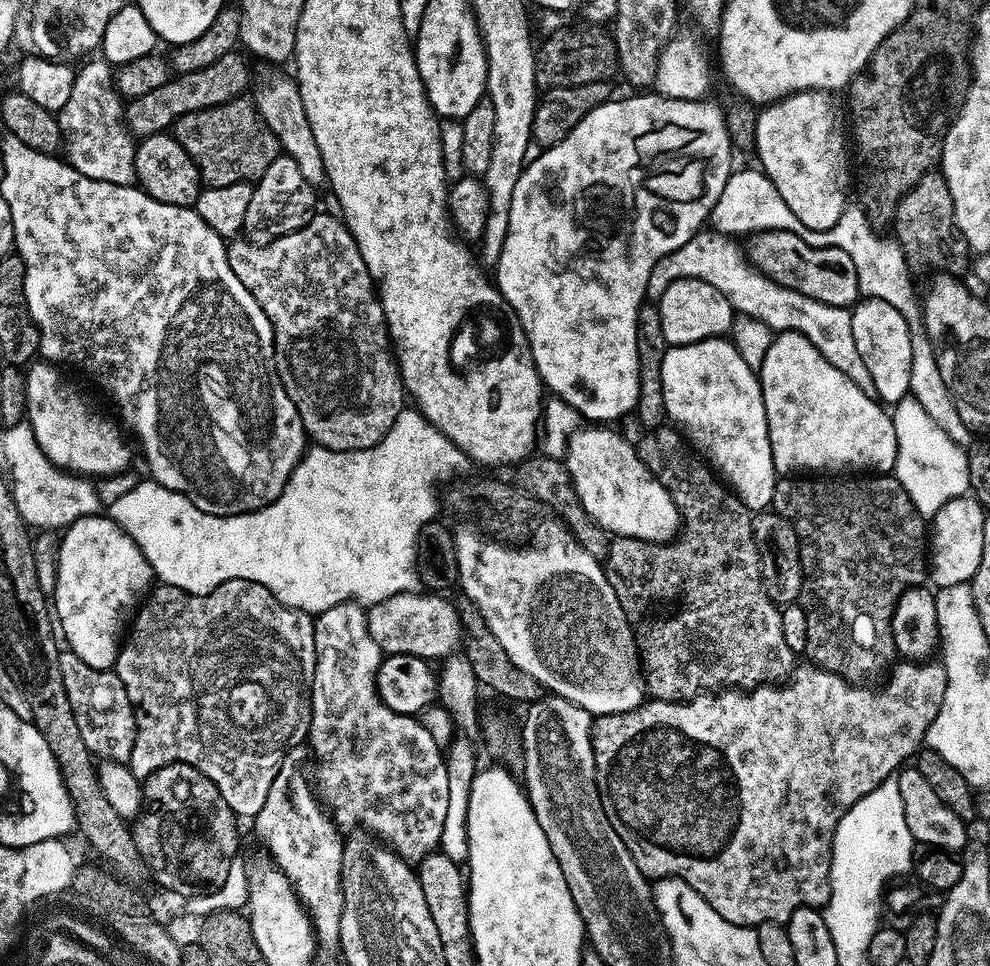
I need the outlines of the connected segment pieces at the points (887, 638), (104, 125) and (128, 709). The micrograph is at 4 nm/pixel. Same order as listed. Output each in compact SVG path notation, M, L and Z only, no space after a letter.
M868 474L863 478L780 478L777 479L774 486L771 507L782 518L791 520L800 543L800 561L804 571L802 596L805 601L808 599L808 604L803 605L806 613L806 650L803 655L822 670L836 672L843 680L853 682L879 681L893 667L898 656L894 646L894 634L892 633L894 606L907 588L919 588L926 580L925 517L920 515L919 510L914 506L914 502L910 502L910 494L906 494L906 490L892 474Z
M103 58L91 60L76 72L74 90L70 90L70 99L58 114L62 148L65 153L68 151L67 163L78 174L86 174L86 178L114 182L118 186L135 185L137 141L122 119L122 97L116 90L113 65Z
M70 650L61 651L58 666L62 670L66 698L70 698L76 725L89 752L103 761L127 764L136 740L136 713L115 671L86 666L86 662Z

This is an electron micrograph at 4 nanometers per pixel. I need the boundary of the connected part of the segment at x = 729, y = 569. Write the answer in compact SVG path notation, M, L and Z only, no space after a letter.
M661 426L645 431L643 435L644 437L638 440L640 461L651 470L652 477L658 482L662 482L662 486L670 494L674 506L680 512L682 527L676 539L670 540L666 544L651 544L638 538L617 536L608 545L608 557L603 561L603 565L606 578L610 582L610 586L614 586L614 594L618 594L618 602L622 606L629 624L632 625L632 635L636 637L636 650L640 657L642 679L646 685L647 695L653 700L683 702L705 690L720 690L725 686L732 690L751 690L787 681L788 677L792 675L794 654L790 650L790 646L786 646L786 638L782 638L781 609L768 597L764 583L760 581L760 555L752 533L753 513L749 512L747 506L717 479L713 469L689 447L685 437L675 427Z

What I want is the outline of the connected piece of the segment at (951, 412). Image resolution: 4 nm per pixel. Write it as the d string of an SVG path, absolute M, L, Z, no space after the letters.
M859 206L844 209L842 218L830 230L825 232L803 233L804 241L819 248L841 248L854 258L854 270L858 270L858 286L861 297L890 302L902 318L906 318L906 326L910 330L912 343L912 361L910 362L910 386L908 391L915 400L922 402L922 410L934 418L954 443L968 446L973 443L974 432L962 422L962 414L958 414L958 406L954 406L954 398L950 390L946 390L946 382L942 382L942 374L938 371L938 362L934 358L934 350L930 346L930 338L924 333L922 308L918 303L918 292L912 289L912 280L908 277L910 265L900 244L896 239L879 236L871 220Z

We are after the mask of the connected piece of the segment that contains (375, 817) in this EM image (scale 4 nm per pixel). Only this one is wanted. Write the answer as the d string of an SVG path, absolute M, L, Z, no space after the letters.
M347 600L338 606L330 606L330 610L321 612L315 617L314 623L316 625L316 669L314 670L314 682L312 683L312 717L308 723L306 744L310 749L311 759L312 756L316 759L315 791L322 801L323 807L327 809L331 819L335 820L337 825L361 824L364 827L361 829L367 830L371 835L379 838L403 860L419 862L422 857L428 855L439 845L442 838L442 826L446 822L446 805L450 802L450 778L448 777L448 765L442 755L442 749L434 742L434 738L430 738L430 730L426 730L424 723L416 716L398 714L382 702L382 698L376 689L376 675L380 669L382 653L378 642L374 642L374 638L370 638L365 605L354 600Z

